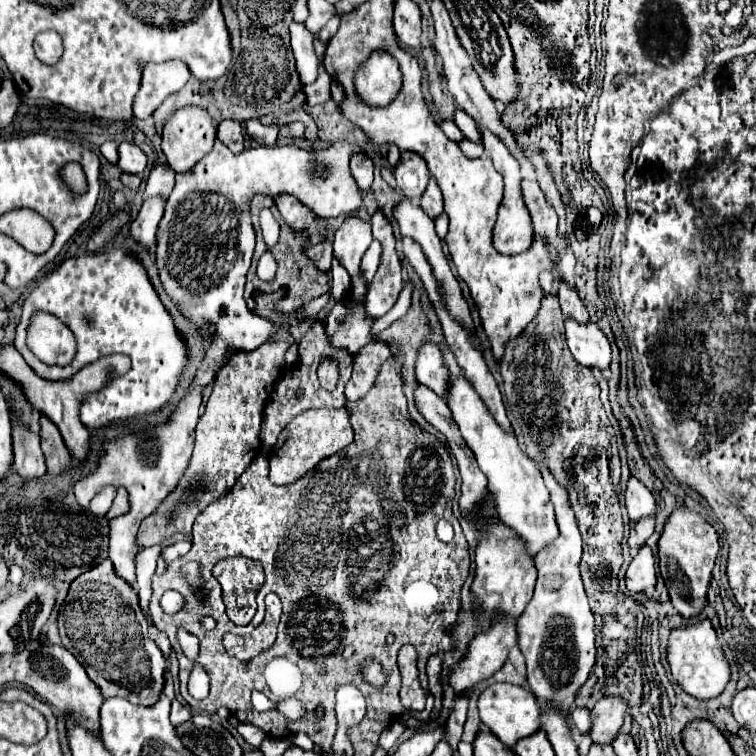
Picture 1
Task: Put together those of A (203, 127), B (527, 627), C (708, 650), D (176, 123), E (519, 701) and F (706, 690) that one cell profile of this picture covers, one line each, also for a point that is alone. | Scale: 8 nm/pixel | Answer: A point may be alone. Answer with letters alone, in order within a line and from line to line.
A D
B
C F
E

